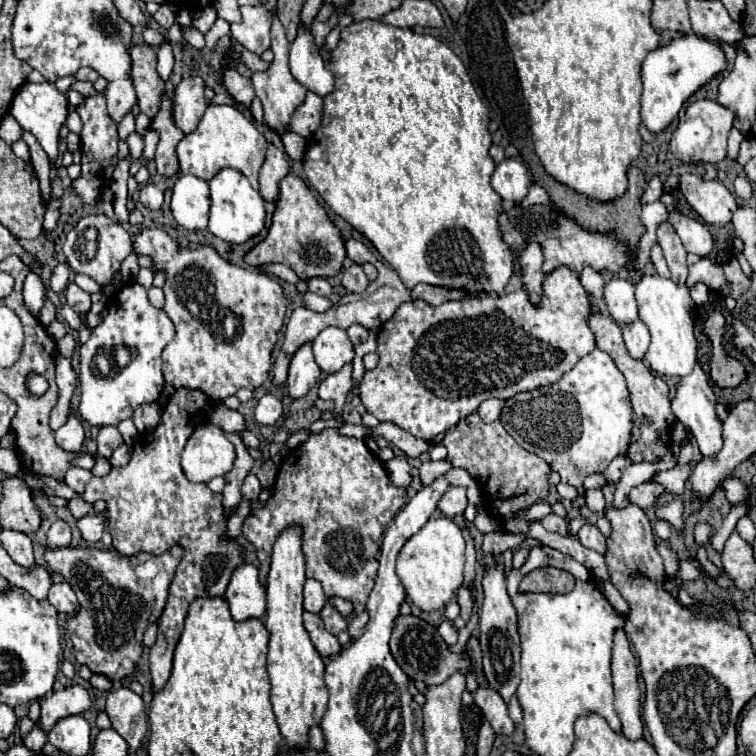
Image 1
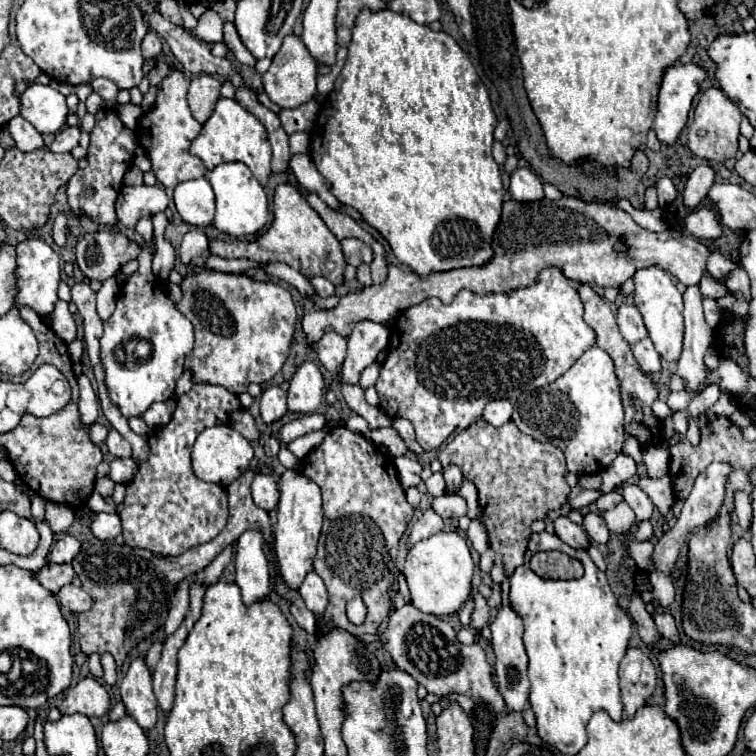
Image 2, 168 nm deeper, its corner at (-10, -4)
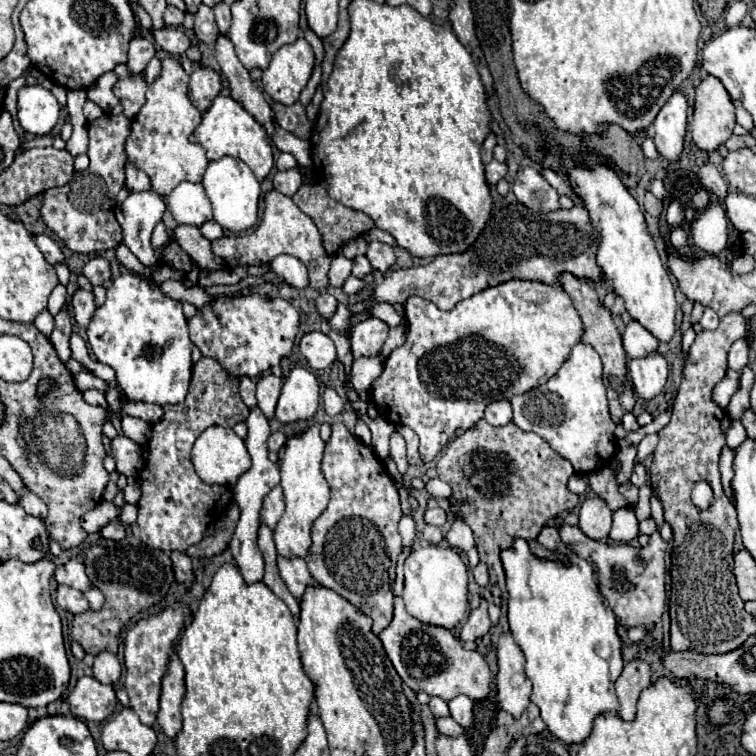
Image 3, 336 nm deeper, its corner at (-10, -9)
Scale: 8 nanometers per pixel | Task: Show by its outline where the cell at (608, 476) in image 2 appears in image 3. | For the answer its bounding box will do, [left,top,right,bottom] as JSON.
[636,433,659,464]

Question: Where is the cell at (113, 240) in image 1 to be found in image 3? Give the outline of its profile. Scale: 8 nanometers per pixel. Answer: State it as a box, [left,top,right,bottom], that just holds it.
[82,258,110,286]

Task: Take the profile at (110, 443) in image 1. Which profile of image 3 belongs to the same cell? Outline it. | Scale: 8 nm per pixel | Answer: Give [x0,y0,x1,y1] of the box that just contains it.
[112,434,144,476]

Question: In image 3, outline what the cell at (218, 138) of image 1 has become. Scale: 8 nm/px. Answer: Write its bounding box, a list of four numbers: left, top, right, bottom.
[192,94,274,182]

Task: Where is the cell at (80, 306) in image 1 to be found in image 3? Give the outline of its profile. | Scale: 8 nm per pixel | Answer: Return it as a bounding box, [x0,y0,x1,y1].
[72,288,96,328]

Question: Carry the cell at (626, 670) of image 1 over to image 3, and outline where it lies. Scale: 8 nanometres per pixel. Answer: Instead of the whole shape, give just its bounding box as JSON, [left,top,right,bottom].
[616,660,652,720]

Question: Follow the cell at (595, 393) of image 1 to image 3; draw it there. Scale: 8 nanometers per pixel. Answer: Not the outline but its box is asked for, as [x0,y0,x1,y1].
[510,342,616,474]

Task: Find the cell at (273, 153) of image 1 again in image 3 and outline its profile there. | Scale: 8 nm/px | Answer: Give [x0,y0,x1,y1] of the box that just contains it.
[216,34,274,136]

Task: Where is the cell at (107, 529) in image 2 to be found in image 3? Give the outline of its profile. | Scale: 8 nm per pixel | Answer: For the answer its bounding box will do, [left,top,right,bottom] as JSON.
[100,522,126,540]

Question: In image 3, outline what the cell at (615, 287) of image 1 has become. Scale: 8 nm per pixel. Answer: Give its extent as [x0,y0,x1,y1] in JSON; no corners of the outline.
[622,320,658,358]

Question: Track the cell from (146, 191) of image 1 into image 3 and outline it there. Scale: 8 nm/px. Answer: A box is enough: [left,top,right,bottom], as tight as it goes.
[116,192,164,268]

